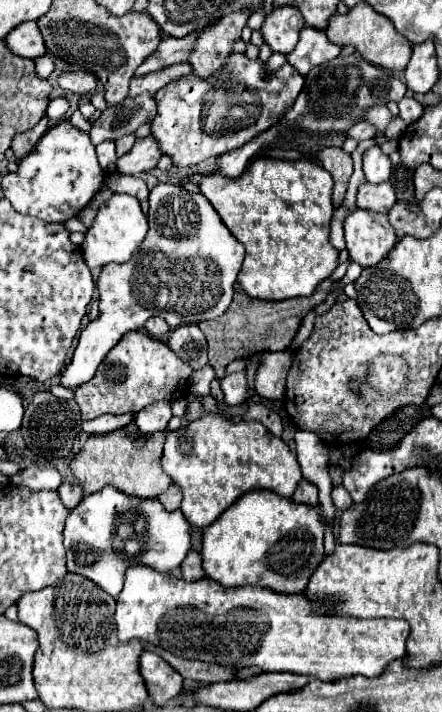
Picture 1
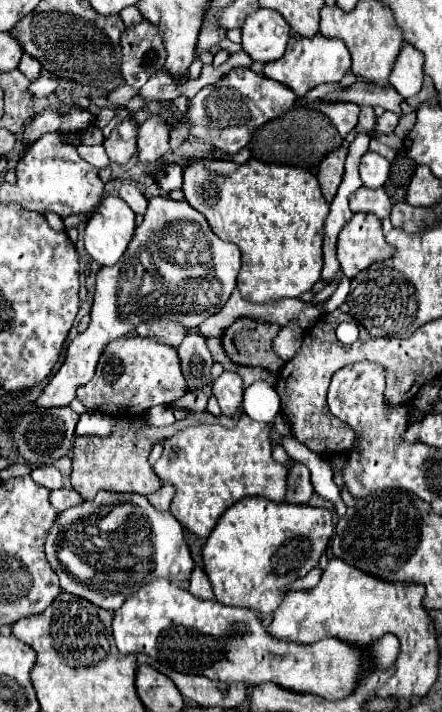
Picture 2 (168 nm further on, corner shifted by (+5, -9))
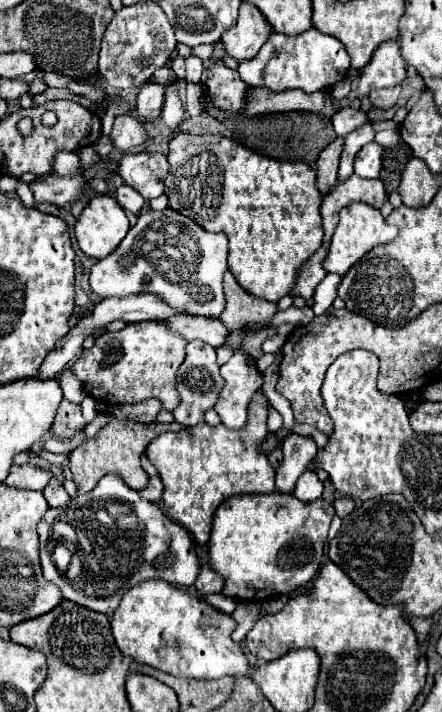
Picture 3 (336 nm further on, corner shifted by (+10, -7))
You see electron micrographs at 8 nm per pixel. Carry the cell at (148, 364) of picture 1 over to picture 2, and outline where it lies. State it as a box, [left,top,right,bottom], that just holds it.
[77,337,187,415]

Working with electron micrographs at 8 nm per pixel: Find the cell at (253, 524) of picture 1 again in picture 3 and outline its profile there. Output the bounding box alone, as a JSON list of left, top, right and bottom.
[208,495,334,601]

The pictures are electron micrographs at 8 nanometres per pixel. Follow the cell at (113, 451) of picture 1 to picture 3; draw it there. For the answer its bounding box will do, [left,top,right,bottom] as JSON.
[70,411,182,495]

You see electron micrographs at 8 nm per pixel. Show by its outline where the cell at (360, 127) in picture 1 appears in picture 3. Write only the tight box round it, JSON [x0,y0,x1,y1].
[358,41,406,97]

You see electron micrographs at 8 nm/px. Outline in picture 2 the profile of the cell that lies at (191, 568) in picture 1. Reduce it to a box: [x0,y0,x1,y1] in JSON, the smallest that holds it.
[189,567,213,599]

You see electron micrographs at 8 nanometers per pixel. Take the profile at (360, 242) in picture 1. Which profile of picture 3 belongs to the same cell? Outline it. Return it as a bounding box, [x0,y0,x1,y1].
[322,203,398,275]

